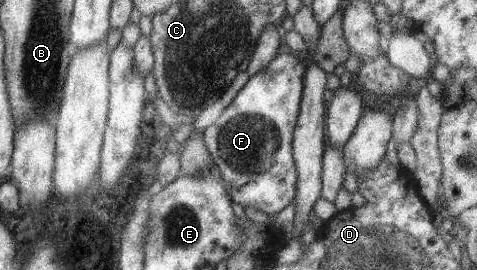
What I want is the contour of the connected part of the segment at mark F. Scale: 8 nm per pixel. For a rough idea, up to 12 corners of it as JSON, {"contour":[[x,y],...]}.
{"contour":[[277,54],[202,138],[230,200],[292,203],[306,60]]}

